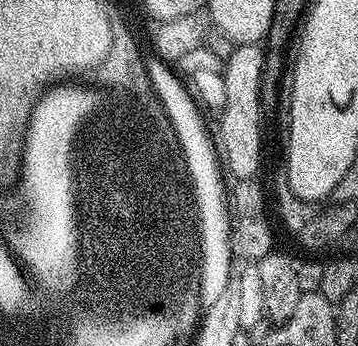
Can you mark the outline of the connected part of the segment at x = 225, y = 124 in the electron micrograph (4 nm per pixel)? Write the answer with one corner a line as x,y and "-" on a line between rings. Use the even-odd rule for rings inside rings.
239,44
228,60
223,64
225,76
225,108
218,115
219,138
221,143
221,158
225,163
226,173
230,176
236,174
260,173
257,166
259,155
259,106
257,105
257,88
259,70
263,67
264,47
259,44

